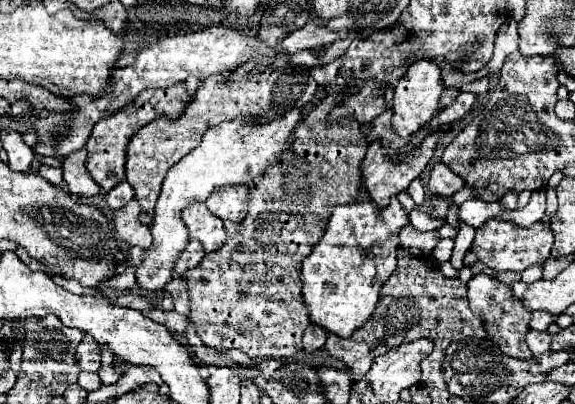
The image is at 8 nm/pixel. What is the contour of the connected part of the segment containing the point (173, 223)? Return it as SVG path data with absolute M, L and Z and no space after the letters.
M293 108L281 118L269 122L239 116L231 122L213 126L205 132L201 144L169 170L163 180L159 200L155 204L155 220L151 224L153 244L143 252L141 264L135 272L137 284L141 288L157 292L163 290L165 284L171 280L173 264L177 262L179 252L189 242L185 222L181 220L181 210L191 202L205 202L217 188L225 184L249 184L253 178L261 176L269 162L275 162L275 156L279 156L283 146L295 140L295 126L299 124L301 114L301 108Z

